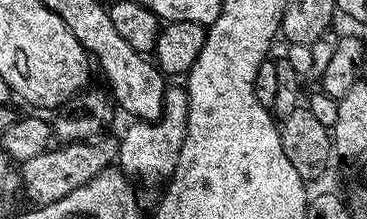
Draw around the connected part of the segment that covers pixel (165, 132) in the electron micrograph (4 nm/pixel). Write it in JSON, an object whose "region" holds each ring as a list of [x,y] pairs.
{"region":[[[187,88],[164,90],[164,106],[162,115],[156,121],[133,120],[132,126],[119,138],[120,151],[118,165],[129,178],[137,182],[145,181],[148,185],[167,182],[176,169],[178,155],[182,151],[182,143],[186,139],[188,126],[188,91]]]}

